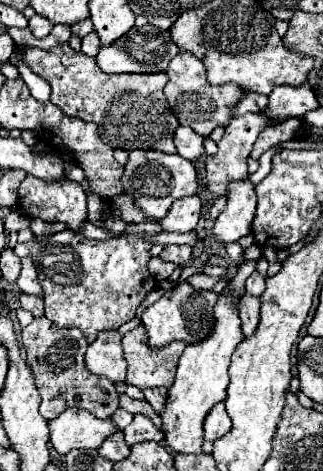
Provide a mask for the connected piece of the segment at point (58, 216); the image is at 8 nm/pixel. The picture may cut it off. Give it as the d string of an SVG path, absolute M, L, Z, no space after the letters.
M26 176L18 190L18 208L28 218L42 218L46 222L56 220L68 224L70 230L78 230L82 222L86 222L86 192L78 182L72 180L36 180L34 176Z

